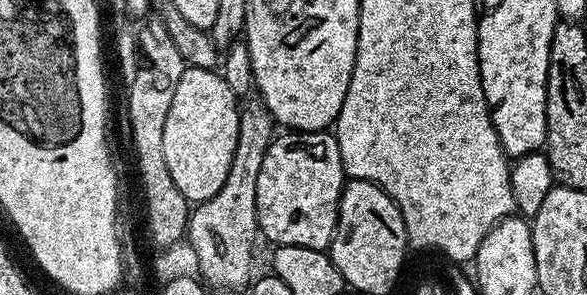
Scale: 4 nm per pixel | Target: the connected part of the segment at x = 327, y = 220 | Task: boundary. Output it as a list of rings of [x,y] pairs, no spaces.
[[[326,130],[279,133],[267,148],[256,181],[256,212],[261,237],[275,247],[326,250],[336,228],[343,185],[342,157],[333,133]]]

